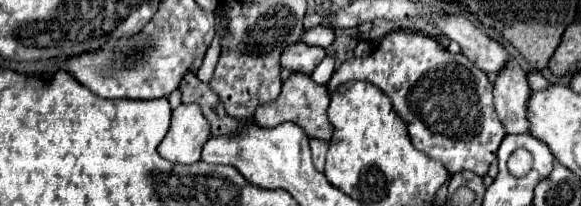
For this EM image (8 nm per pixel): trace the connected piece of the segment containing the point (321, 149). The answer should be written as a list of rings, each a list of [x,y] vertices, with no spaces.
[[[310,140],[310,150],[314,158],[314,166],[318,172],[324,172],[324,156],[328,152],[328,142],[324,140]]]

